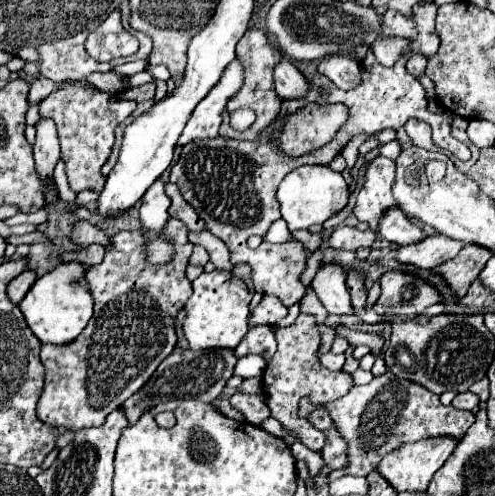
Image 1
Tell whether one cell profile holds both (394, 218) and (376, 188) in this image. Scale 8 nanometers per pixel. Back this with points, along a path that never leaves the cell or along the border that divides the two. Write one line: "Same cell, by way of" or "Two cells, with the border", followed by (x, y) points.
Two cells, with the border (377, 233), (377, 222), (379, 221), (380, 213), (383, 213), (385, 210), (387, 210), (387, 208), (398, 206)

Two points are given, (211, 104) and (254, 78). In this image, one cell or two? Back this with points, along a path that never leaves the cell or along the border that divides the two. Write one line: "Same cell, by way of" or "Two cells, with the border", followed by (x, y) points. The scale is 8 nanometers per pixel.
Two cells, with the border (218, 135), (227, 102), (239, 92), (245, 81), (245, 66), (243, 66), (243, 61), (236, 57)

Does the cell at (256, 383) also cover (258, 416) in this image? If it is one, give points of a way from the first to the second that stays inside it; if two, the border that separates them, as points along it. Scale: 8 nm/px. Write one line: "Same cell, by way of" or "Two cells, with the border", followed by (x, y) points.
Two cells, with the border (238, 391), (242, 392), (243, 394), (261, 395)

